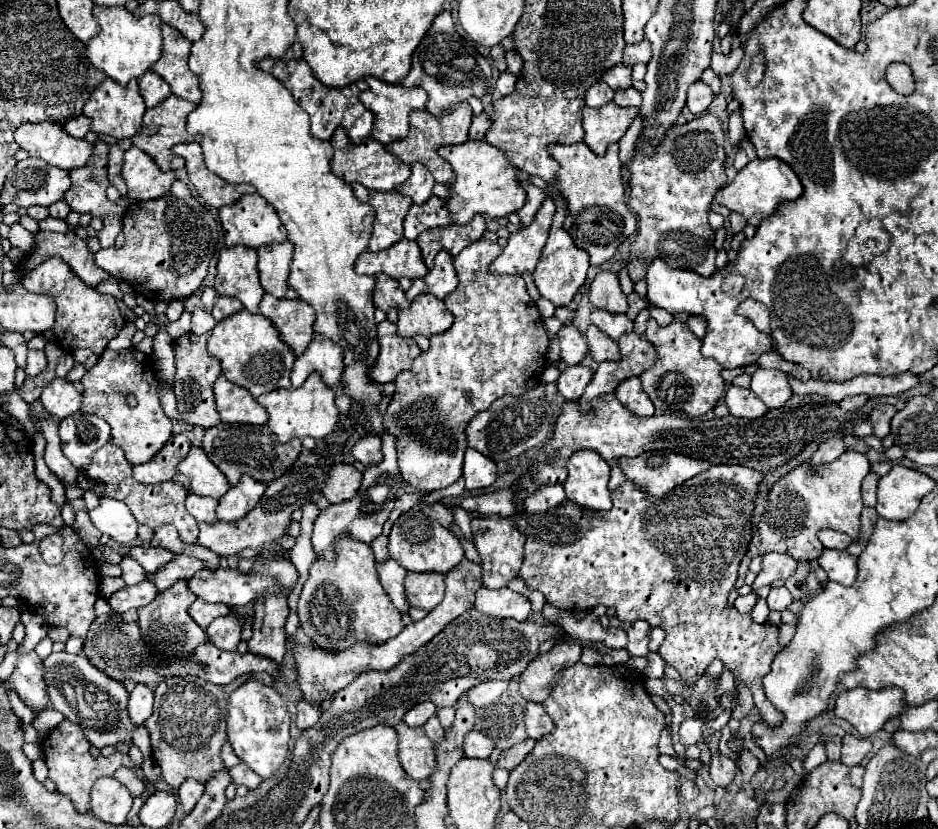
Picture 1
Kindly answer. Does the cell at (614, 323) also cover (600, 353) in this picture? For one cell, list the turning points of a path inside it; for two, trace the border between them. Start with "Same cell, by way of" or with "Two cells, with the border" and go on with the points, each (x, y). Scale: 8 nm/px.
Two cells, with the border (592, 323), (595, 326), (597, 326), (597, 328), (599, 328), (599, 330), (601, 330), (603, 334), (608, 335), (608, 337), (611, 340), (617, 341)

